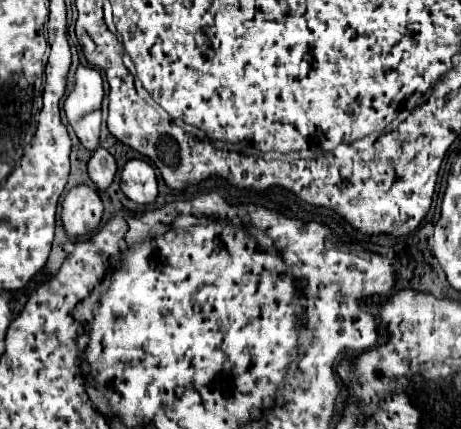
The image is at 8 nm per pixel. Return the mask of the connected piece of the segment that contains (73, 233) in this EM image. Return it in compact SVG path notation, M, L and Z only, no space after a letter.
M87 184L73 186L63 202L63 226L69 238L81 238L91 236L103 216L103 204L95 188Z

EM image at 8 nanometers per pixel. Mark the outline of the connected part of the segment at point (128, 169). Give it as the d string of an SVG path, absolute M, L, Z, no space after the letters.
M129 160L121 170L121 190L137 204L151 204L157 198L155 170L145 160Z

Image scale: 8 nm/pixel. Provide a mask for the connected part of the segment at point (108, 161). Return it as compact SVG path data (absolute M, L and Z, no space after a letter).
M97 148L91 154L91 160L87 162L87 170L89 170L89 178L95 182L95 186L105 190L113 182L117 164L115 164L115 158L105 148Z

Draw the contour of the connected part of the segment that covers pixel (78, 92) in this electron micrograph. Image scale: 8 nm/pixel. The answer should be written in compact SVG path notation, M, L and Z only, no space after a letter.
M79 66L75 72L75 84L71 94L65 98L67 120L73 122L91 110L99 110L103 100L103 80L97 68Z

